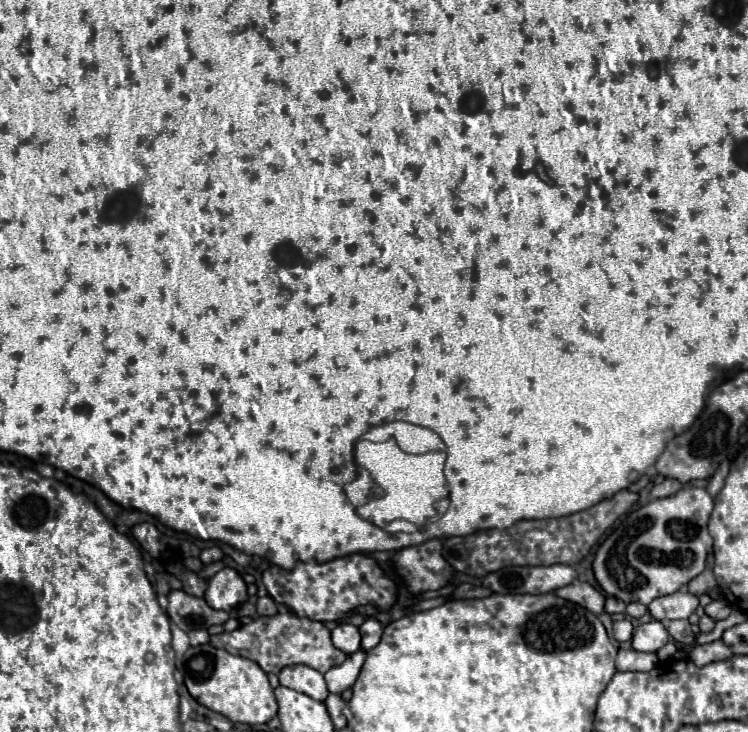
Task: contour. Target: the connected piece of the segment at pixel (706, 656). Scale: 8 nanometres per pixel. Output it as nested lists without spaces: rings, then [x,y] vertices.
[[[722,640],[696,646],[696,648],[690,652],[690,660],[692,660],[696,666],[706,666],[706,664],[710,664],[710,662],[726,660],[726,658],[730,658],[730,656],[732,656],[732,650],[730,650]]]

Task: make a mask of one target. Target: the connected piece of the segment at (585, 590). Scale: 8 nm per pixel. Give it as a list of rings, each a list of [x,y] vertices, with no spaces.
[[[572,582],[564,588],[558,588],[556,594],[564,600],[570,600],[574,604],[580,604],[582,608],[588,608],[594,614],[602,614],[604,612],[604,596],[600,590],[596,590],[594,586],[586,584],[586,582]]]

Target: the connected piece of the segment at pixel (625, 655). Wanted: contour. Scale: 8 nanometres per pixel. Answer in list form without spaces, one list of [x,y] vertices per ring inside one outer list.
[[[620,648],[616,656],[616,670],[632,670],[632,672],[648,672],[658,664],[658,654],[656,652],[636,652],[636,650],[626,650]]]

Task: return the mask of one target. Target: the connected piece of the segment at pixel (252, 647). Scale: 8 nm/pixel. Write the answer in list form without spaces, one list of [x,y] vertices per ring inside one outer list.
[[[282,612],[276,616],[260,616],[252,624],[244,624],[234,632],[212,636],[210,644],[214,648],[222,648],[226,652],[232,652],[236,656],[256,662],[266,674],[270,672],[278,674],[284,666],[292,666],[292,664],[306,664],[324,674],[346,660],[346,654],[332,646],[330,630],[322,622],[300,618],[294,612]]]

